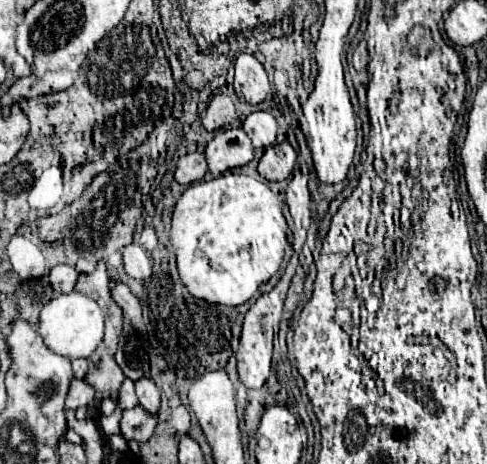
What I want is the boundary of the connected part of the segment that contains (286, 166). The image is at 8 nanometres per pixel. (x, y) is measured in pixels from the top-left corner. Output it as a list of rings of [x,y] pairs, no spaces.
[[[289,143],[269,145],[259,161],[259,175],[267,181],[285,181],[295,167],[295,149]]]

